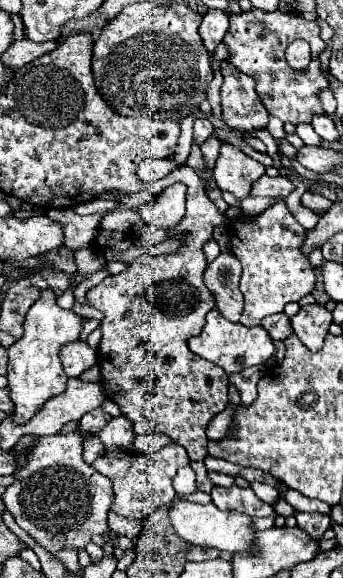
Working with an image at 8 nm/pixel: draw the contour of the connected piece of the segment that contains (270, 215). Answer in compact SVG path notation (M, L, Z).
M273 204L263 214L251 216L247 224L233 226L233 230L229 232L229 250L233 256L237 256L237 260L243 266L241 292L245 296L245 308L241 314L241 322L245 326L257 326L257 324L261 324L261 320L265 316L283 312L287 302L297 302L305 294L313 292L315 274L313 274L313 266L309 264L309 258L301 254L303 238L305 238L305 228L291 216L291 212L287 210L285 204Z

